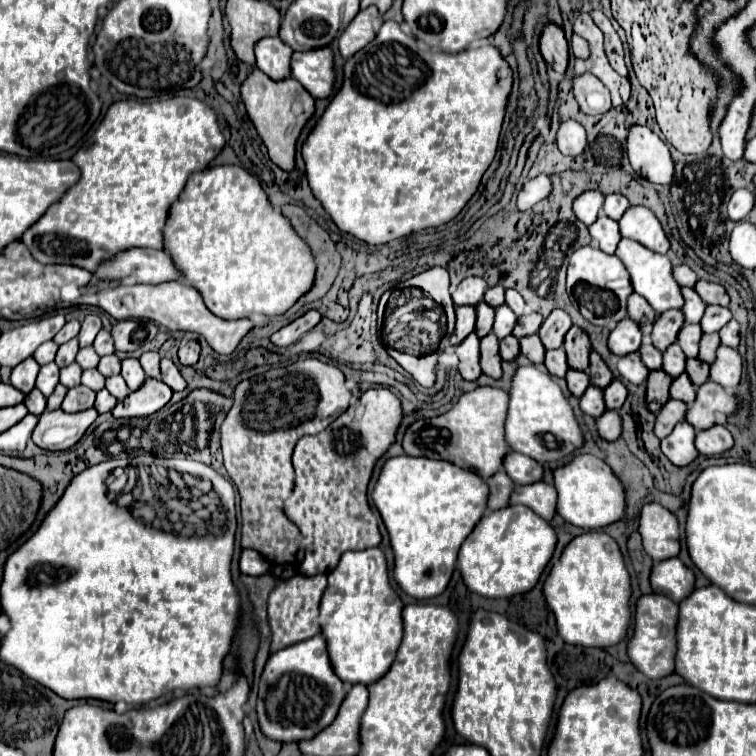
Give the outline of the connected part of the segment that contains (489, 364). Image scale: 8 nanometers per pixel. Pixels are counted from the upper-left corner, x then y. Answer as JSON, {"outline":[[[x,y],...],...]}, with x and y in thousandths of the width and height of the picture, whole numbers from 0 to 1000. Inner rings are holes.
{"outline":[[[644,442],[636,447],[636,489],[649,500],[663,500],[663,471],[657,466],[657,444]]]}

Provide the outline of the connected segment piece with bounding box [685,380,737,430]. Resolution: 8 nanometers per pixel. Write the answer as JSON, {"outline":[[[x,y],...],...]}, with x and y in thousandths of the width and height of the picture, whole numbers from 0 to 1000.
{"outline":[[[935,503],[922,513],[922,524],[911,534],[906,556],[919,569],[930,569],[946,561],[946,545],[967,548],[972,540],[975,540],[975,526],[970,521],[962,521],[951,508]]]}

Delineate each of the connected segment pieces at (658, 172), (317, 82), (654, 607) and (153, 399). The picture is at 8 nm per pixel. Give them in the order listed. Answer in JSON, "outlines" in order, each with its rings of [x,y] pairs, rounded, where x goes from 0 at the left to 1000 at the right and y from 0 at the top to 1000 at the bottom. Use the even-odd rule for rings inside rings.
{"outlines":[[[[835,167],[829,177],[829,206],[837,225],[866,243],[885,243],[890,212],[882,190],[856,167]]],[[[435,63],[388,69],[385,101],[393,103],[414,130],[430,130],[440,122],[440,71]]],[[[851,786],[840,799],[840,828],[829,849],[829,868],[856,897],[874,897],[890,889],[890,820],[896,820],[896,799],[874,786]]],[[[194,500],[189,511],[173,519],[165,529],[155,532],[149,540],[152,553],[179,553],[179,550],[197,550],[213,542],[226,529],[229,516],[218,511],[213,503]]]]}

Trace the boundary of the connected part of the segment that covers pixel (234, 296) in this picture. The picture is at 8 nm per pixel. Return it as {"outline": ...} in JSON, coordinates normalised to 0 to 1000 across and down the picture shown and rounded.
{"outline":[[[279,220],[250,230],[245,249],[221,280],[216,328],[245,368],[245,376],[255,378],[269,392],[271,405],[295,423],[324,421],[332,413],[351,418],[374,415],[414,376],[414,336],[388,307],[382,291],[358,275],[343,238],[319,220]]]}

